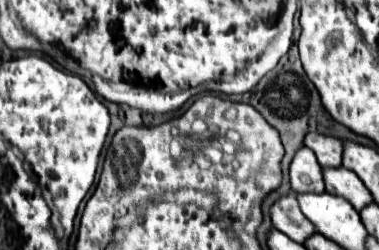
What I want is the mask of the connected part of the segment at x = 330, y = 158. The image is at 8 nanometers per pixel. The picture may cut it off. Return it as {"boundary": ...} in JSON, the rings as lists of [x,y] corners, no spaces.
{"boundary":[[[318,133],[306,135],[306,147],[310,147],[322,167],[340,167],[342,165],[342,141],[334,137],[324,137]]]}

